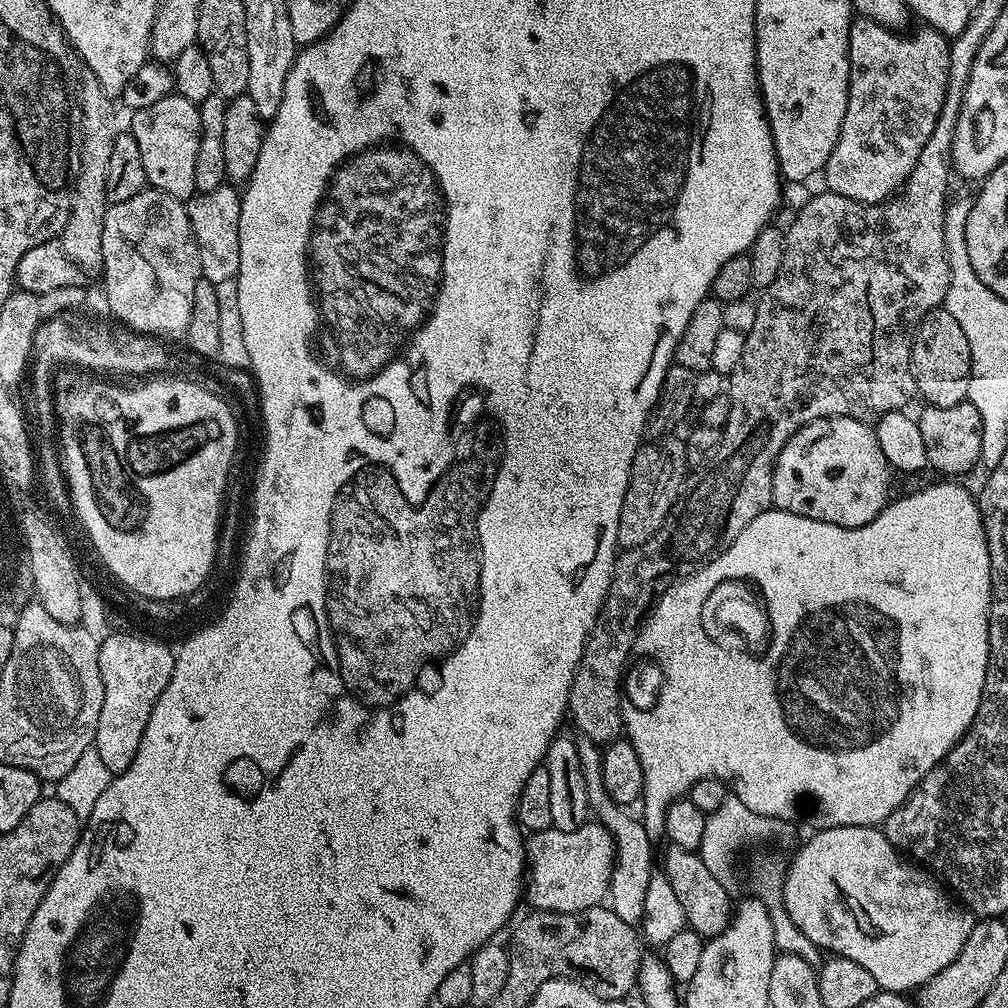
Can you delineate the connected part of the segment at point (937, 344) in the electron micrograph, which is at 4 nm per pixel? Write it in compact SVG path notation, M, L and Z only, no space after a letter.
M941 306L935 308L933 312L927 312L924 317L920 319L920 324L916 327L914 339L912 341L912 373L914 374L914 382L916 383L916 391L919 399L924 399L923 402L928 406L954 406L955 404L962 404L968 398L968 379L972 376L972 355L970 354L970 342L966 342L966 334L962 334L962 326L958 326L958 322L954 319L954 314L950 314L947 308Z

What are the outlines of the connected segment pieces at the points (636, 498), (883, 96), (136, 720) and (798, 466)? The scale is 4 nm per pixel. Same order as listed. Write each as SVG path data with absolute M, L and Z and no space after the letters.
M669 434L663 438L653 439L651 442L641 443L639 450L634 454L634 462L630 466L630 482L626 486L626 498L622 502L622 514L618 518L617 545L621 549L642 546L646 538L650 538L662 526L662 522L668 517L668 511L672 509L672 503L680 495L689 475L690 469L686 459L684 440Z
M856 18L852 21L852 29L848 35L848 101L846 102L846 118L842 118L842 126L838 134L838 142L834 142L834 150L830 150L830 158L826 162L822 173L823 187L834 194L842 194L851 200L863 204L880 204L889 199L897 190L904 187L904 181L914 170L914 162L918 162L918 154L926 146L926 138L934 132L934 122L938 122L938 114L942 110L942 102L946 96L946 82L950 70L949 37L942 35L938 30L927 26L920 26L913 36L896 36L893 29L887 28L873 20Z
M109 632L100 640L98 670L104 693L102 694L102 714L98 714L98 730L94 747L98 758L102 758L102 762L106 765L106 770L119 774L128 769L130 762L134 762L134 754L138 754L138 746L146 730L146 722L150 722L150 714L162 690L166 690L170 682L170 674L174 674L175 661L175 651L165 641L152 639L149 635L135 632Z
M845 416L822 418L821 420L815 420L799 428L797 432L788 439L786 446L782 446L782 450L778 454L776 465L772 471L772 503L781 512L798 514L802 518L814 518L818 522L826 522L834 526L842 526L843 528L866 526L874 518L878 518L878 514L881 510L890 503L888 487L892 484L892 476L894 477L894 469L886 462L886 454L882 454L882 446L878 446L878 438L871 423L863 420L855 420L854 418L846 418Z

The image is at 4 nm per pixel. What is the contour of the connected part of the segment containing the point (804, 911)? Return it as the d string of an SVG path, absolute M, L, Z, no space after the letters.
M838 826L837 828L822 828L811 834L813 836L797 850L796 857L792 856L787 865L784 896L786 912L790 914L791 921L810 938L810 942L816 944L818 949L833 956L850 958L850 962L858 962L858 966L862 966L862 970L870 970L870 978L874 978L877 989L886 992L907 993L908 988L919 989L921 984L934 978L934 974L938 974L938 970L946 970L946 966L950 966L950 962L954 962L954 958L958 958L962 946L966 946L966 938L970 938L970 930L974 923L972 913L959 903L952 904L953 897L931 875L925 874L915 863L909 862L901 853L897 852L896 847L886 839L879 827Z

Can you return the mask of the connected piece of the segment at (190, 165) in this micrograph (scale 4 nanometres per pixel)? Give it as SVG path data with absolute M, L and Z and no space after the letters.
M173 94L154 102L154 106L135 109L131 113L130 131L142 153L142 167L146 169L149 185L157 192L170 194L187 202L197 195L194 186L194 165L200 141L200 110L198 105Z

